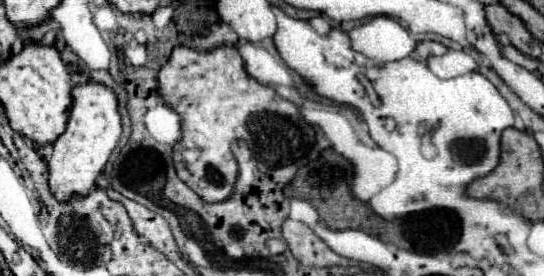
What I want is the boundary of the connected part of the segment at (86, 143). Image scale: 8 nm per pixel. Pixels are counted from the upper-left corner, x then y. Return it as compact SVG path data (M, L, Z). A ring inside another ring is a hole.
M81 83L73 89L73 105L69 109L67 129L53 143L53 157L49 159L49 189L61 203L73 197L87 197L95 179L105 167L121 137L121 117L117 111L117 97L111 89L99 83Z

